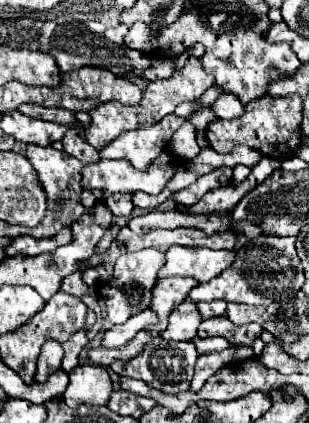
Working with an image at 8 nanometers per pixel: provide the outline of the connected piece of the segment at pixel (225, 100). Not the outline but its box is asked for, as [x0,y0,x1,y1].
[213,95,243,119]

